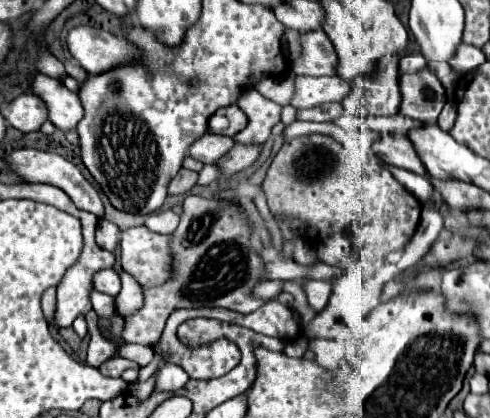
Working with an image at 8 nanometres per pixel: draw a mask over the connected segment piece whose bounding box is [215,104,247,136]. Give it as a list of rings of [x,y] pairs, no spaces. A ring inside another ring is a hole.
[[[237,104],[219,108],[215,114],[217,114],[217,116],[225,116],[225,118],[229,120],[229,126],[227,126],[225,130],[219,130],[219,132],[225,134],[225,136],[235,136],[237,132],[241,132],[241,130],[247,126],[247,116],[239,110]]]

